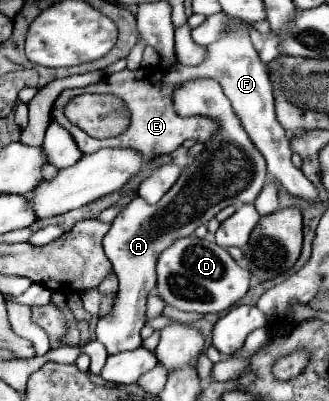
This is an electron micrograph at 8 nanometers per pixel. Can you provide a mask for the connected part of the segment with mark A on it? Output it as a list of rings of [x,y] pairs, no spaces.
[[[192,79],[176,87],[172,95],[174,109],[180,117],[210,117],[218,123],[218,131],[204,143],[204,151],[184,167],[172,189],[156,203],[150,205],[142,197],[134,197],[126,209],[112,221],[104,237],[104,251],[110,259],[120,289],[108,317],[98,319],[96,339],[106,347],[108,355],[132,351],[140,347],[140,329],[146,321],[146,297],[156,285],[156,261],[160,253],[178,237],[192,235],[202,223],[208,223],[218,211],[228,205],[254,203],[256,195],[266,183],[264,157],[252,145],[240,119],[236,117],[228,97],[222,93],[220,83],[214,79]]]

